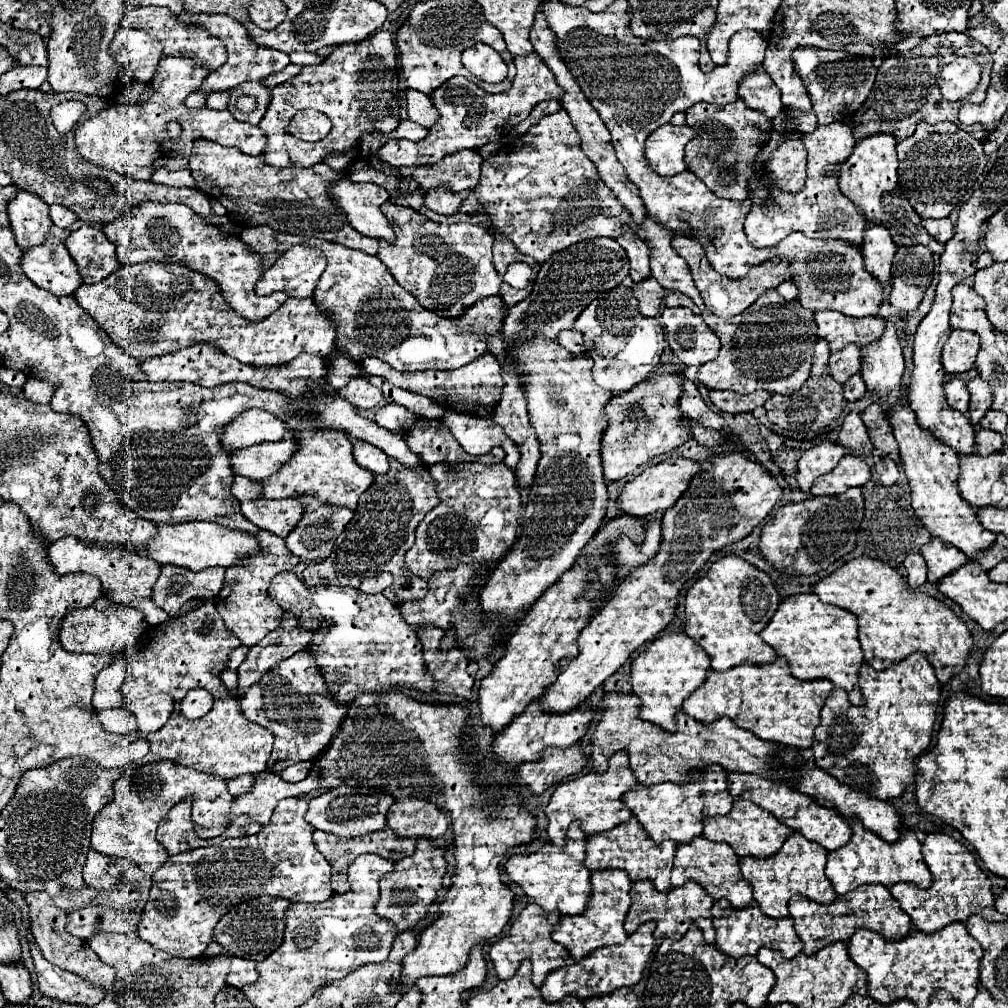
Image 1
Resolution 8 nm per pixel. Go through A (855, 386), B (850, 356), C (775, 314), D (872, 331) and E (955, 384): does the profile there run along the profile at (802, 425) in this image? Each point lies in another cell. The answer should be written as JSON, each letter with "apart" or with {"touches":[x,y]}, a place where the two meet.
{"A":{"touches":[843,394]},"B":{"touches":[830,373]},"C":{"touches":[806,379]},"D":{"touches":[827,343]},"E":"apart"}

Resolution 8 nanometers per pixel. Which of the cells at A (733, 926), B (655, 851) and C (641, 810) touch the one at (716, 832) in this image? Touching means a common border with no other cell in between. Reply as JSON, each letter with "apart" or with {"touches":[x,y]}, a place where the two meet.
{"A":"apart","B":"apart","C":{"touches":[716,815]}}

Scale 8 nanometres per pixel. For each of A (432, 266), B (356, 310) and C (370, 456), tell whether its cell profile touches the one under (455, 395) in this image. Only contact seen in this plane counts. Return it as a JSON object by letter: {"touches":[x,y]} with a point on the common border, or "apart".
{"A":"apart","B":{"touches":[419,370]},"C":"apart"}

